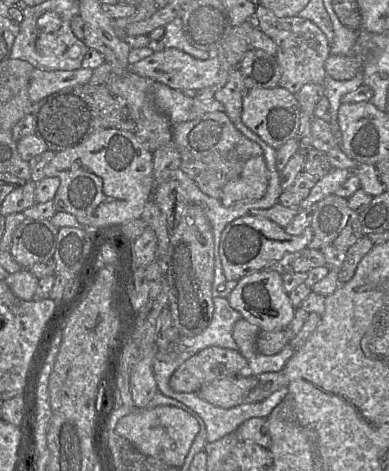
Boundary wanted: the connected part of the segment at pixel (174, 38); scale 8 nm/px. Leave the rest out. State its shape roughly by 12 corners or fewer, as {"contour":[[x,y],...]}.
{"contour":[[180,17],[154,29],[154,52],[177,48],[200,60],[214,55],[187,41]]}

